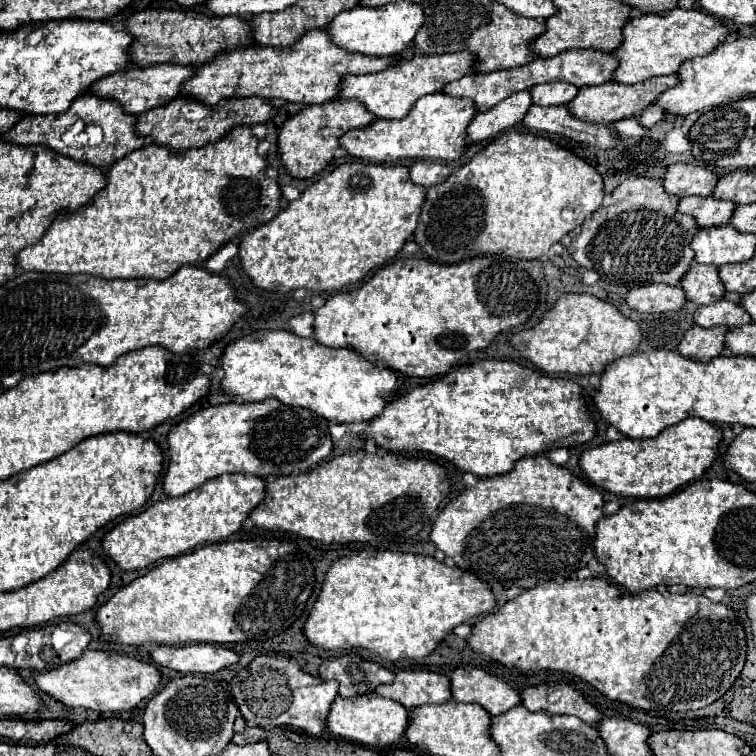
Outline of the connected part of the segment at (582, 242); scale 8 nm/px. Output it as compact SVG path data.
M629 177L611 197L613 203L595 211L573 235L571 257L581 267L593 267L607 283L677 285L693 259L689 245L697 233L695 219L677 213L679 197L665 193L661 179L647 177Z

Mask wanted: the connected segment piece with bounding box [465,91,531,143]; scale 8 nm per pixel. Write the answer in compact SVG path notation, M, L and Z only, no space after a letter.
M519 91L509 95L505 101L497 103L493 109L485 113L477 113L477 117L465 129L467 139L477 143L515 127L525 117L529 105L531 105L529 91Z

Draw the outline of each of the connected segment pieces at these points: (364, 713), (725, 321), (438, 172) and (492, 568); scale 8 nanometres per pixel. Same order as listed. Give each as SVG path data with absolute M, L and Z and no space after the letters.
M359 695L353 699L337 697L327 717L327 727L333 735L339 735L347 741L367 747L391 747L403 741L405 729L409 727L409 711L397 705L397 701L383 699L379 695Z
M719 299L711 305L699 305L697 311L693 313L693 319L701 327L715 327L715 325L739 327L739 325L751 323L751 317L747 311L743 311L739 305L725 299Z
M417 161L409 167L411 181L421 187L433 187L433 185L445 181L449 173L451 173L449 167L439 161Z
M545 455L523 457L513 471L479 479L475 487L449 501L431 527L433 545L455 561L457 567L475 573L485 585L533 587L543 581L565 581L593 559L595 523L603 515L603 495L569 469L553 465Z

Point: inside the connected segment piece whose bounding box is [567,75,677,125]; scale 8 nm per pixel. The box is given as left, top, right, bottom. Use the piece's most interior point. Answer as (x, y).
(601, 104)

